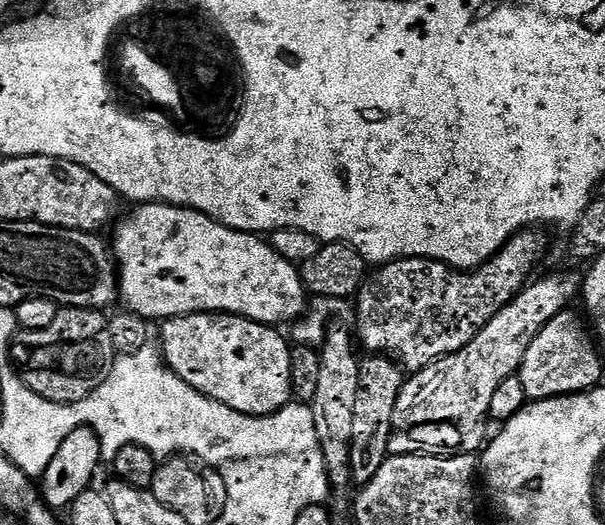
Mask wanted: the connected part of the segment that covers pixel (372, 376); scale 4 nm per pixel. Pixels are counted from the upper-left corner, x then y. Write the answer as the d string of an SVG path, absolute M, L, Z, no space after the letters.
M382 355L364 357L357 376L357 401L353 407L353 440L351 441L351 480L362 488L377 476L381 464L389 457L389 440L393 428L393 412L397 408L397 396L401 396L405 371L398 362Z

